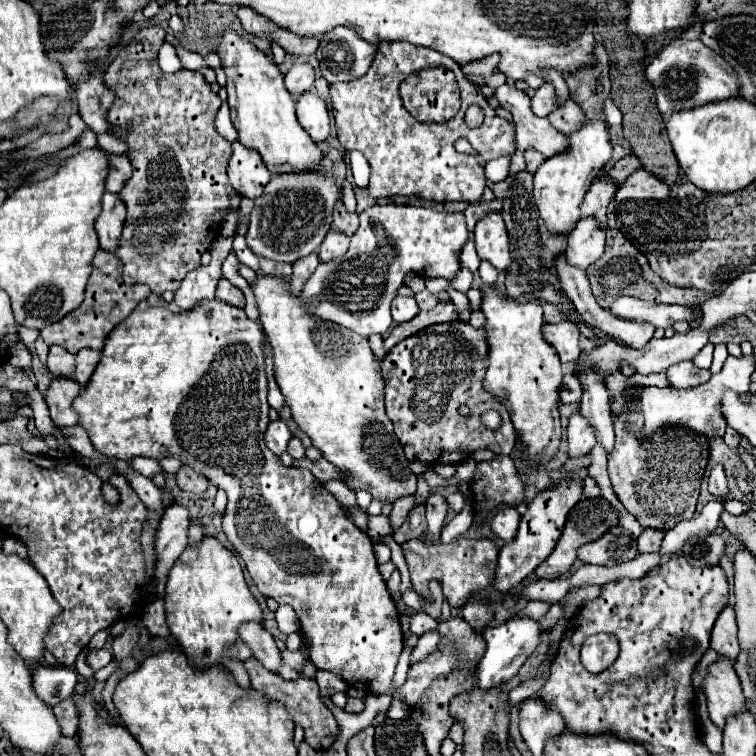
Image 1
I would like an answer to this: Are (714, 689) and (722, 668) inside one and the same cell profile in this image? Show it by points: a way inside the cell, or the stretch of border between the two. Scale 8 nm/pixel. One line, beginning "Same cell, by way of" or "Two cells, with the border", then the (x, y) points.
Same cell, by way of (715, 686)

